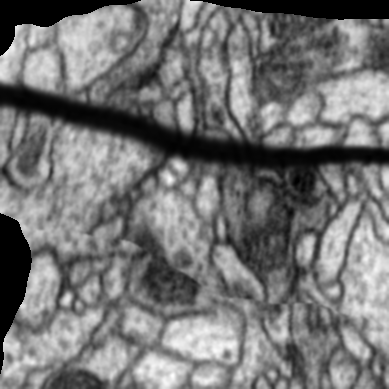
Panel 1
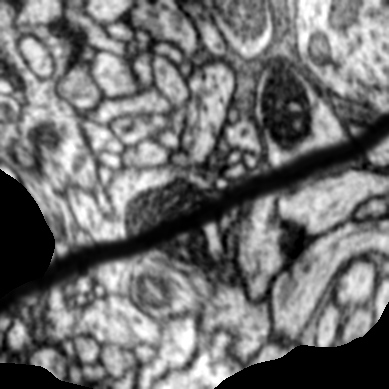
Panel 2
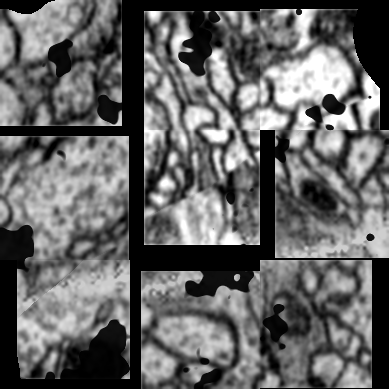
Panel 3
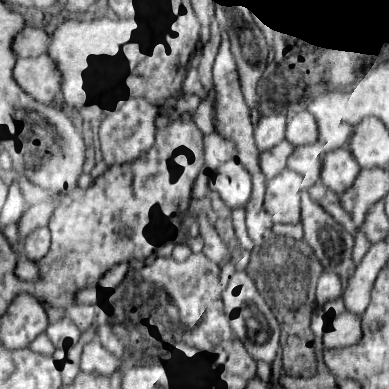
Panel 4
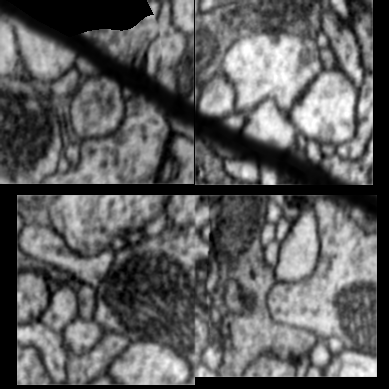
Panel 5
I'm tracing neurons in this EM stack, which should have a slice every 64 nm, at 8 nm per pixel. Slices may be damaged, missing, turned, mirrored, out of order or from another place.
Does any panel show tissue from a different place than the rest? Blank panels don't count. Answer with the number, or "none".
2

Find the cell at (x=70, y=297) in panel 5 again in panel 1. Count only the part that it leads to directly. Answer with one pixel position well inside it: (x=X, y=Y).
(x=93, y=293)

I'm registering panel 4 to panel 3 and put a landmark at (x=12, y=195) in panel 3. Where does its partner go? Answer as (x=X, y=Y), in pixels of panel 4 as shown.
(x=55, y=218)

